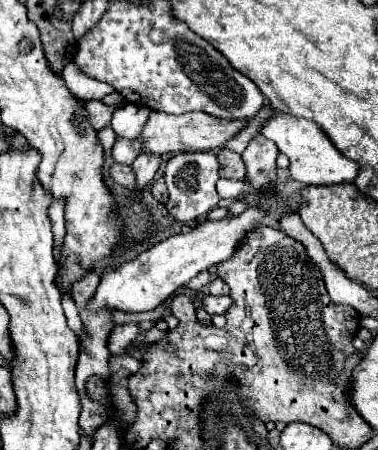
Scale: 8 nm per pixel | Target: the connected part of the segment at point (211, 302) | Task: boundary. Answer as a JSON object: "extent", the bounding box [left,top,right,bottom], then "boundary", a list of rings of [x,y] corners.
{"extent":[203,295,231,315],"boundary":[[[207,295],[203,299],[203,309],[209,315],[223,315],[229,307],[231,307],[231,297],[213,297],[213,295]]]}

